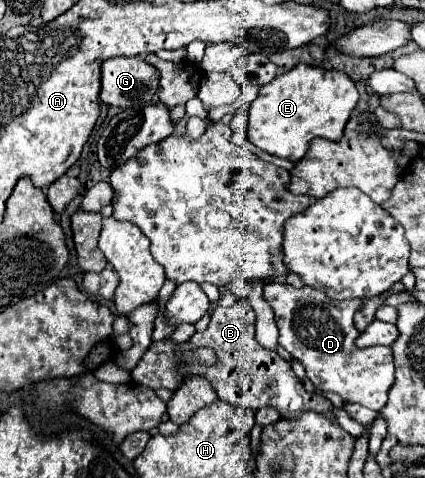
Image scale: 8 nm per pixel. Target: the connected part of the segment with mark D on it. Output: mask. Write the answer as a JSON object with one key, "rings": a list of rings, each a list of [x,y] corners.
{"rings":[[[265,283],[263,285],[263,297],[269,303],[269,307],[275,311],[275,323],[279,327],[279,345],[287,349],[293,359],[297,359],[305,371],[311,383],[321,389],[321,391],[333,391],[337,393],[343,401],[349,403],[359,403],[363,407],[369,407],[373,411],[381,411],[383,405],[387,403],[389,389],[395,381],[395,363],[393,363],[393,351],[391,347],[365,347],[359,349],[355,345],[357,337],[361,335],[353,323],[355,313],[363,305],[363,299],[351,299],[351,301],[335,301],[323,293],[323,289],[315,287],[301,287],[295,289],[289,283]]]}

